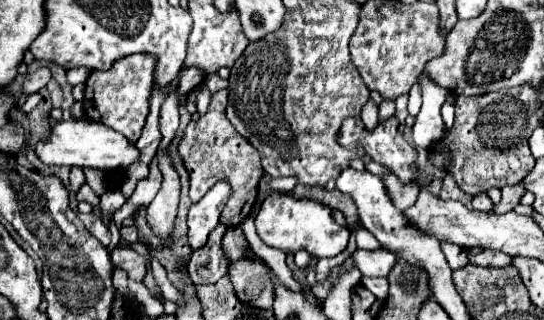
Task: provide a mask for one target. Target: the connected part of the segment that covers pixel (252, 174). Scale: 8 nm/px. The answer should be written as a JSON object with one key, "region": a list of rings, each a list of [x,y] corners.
{"region":[[[216,91],[212,95],[208,113],[202,115],[198,121],[190,121],[178,149],[180,157],[184,159],[184,167],[190,173],[190,201],[198,203],[212,185],[216,185],[218,181],[228,181],[232,187],[232,197],[228,199],[220,215],[220,223],[238,227],[252,213],[258,195],[258,181],[264,171],[258,151],[226,119],[226,97],[228,91]]]}

